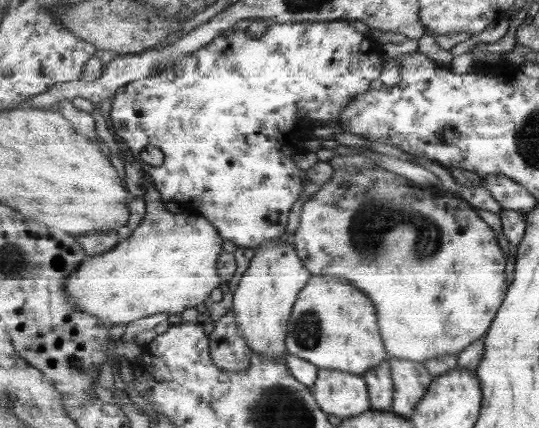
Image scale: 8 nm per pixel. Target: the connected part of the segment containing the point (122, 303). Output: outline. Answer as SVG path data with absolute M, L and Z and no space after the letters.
M143 175L147 214L141 226L132 235L122 240L120 245L107 253L89 257L67 282L67 297L75 303L75 308L82 312L96 315L109 325L131 323L149 315L167 313L179 315L185 309L197 307L210 301L211 293L221 287L222 275L218 265L223 250L224 237L205 216L199 214L175 214L167 209L162 194L155 182L148 182Z

